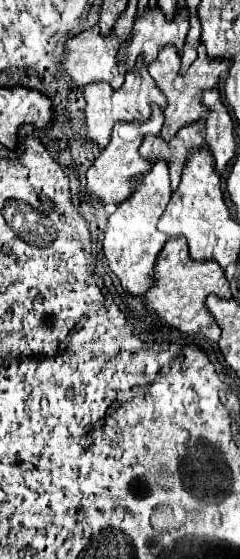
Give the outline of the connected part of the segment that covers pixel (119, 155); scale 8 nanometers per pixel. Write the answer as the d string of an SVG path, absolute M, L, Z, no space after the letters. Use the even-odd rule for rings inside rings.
M157 105L151 107L151 109L153 109L153 115L145 123L117 123L113 127L109 145L101 151L99 159L89 167L89 171L87 171L87 191L89 191L91 197L101 201L103 205L109 205L109 203L119 205L123 199L127 199L129 193L131 193L129 181L137 173L135 167L151 167L151 161L143 159L137 153L137 149L139 149L139 145L143 141L143 133L161 133L161 127L163 127L161 109Z

